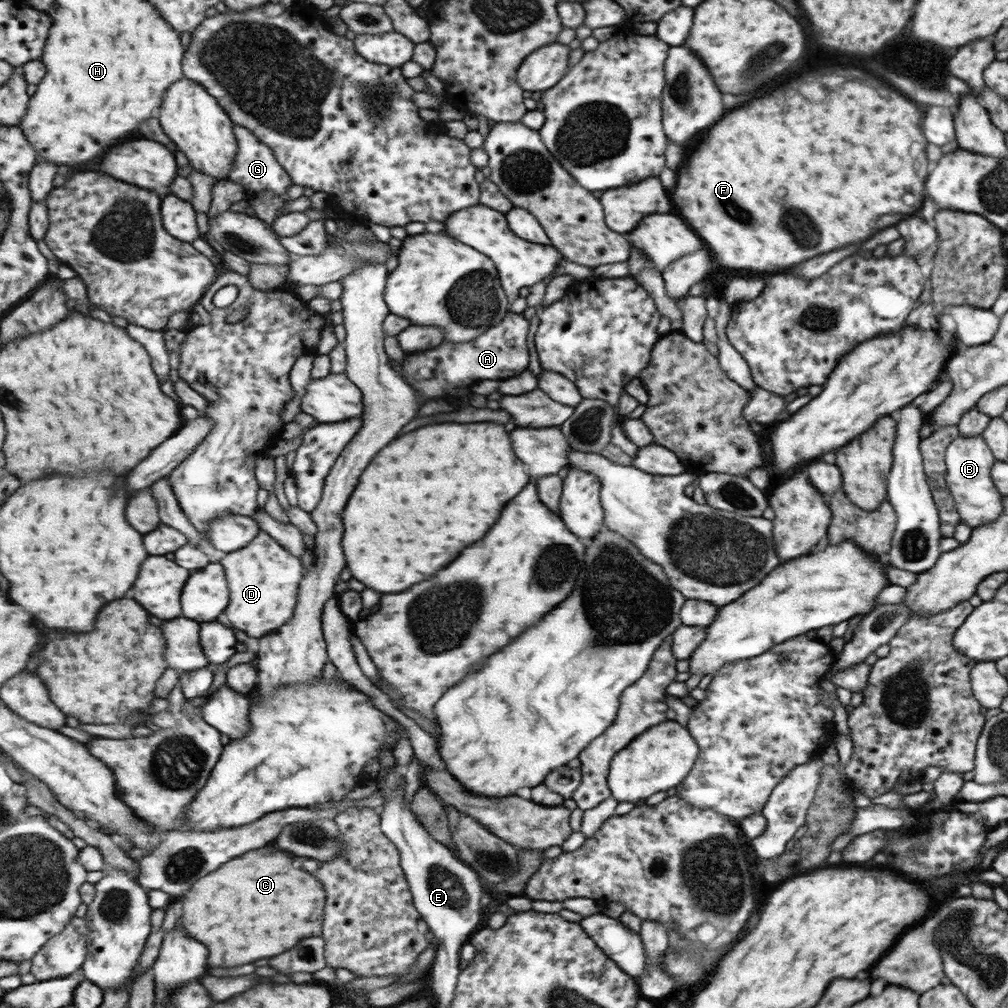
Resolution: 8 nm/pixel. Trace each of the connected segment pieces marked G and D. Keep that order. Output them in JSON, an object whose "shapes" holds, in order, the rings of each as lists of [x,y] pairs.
{"shapes":[[[[241,125],[234,126],[234,133],[238,139],[238,156],[237,163],[234,164],[234,170],[230,172],[230,180],[237,184],[242,184],[251,195],[255,195],[264,190],[271,190],[273,192],[280,192],[285,195],[287,190],[294,184],[290,173],[278,161],[275,156],[274,149],[267,143],[259,140],[258,136],[248,128]]],[[[263,529],[245,548],[227,553],[221,562],[231,580],[231,608],[225,616],[229,622],[257,639],[279,630],[294,618],[295,607],[306,569],[302,560]]]]}

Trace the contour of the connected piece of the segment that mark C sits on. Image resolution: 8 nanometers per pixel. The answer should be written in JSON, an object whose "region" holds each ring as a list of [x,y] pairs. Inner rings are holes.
{"region":[[[265,846],[261,850],[251,850],[201,878],[195,884],[195,890],[191,888],[187,892],[185,902],[183,928],[189,932],[189,936],[195,936],[195,940],[207,944],[211,952],[211,966],[233,968],[261,958],[279,956],[291,950],[303,938],[322,937],[327,891],[322,881],[313,874],[293,868],[293,856],[289,852],[277,846]]]}

